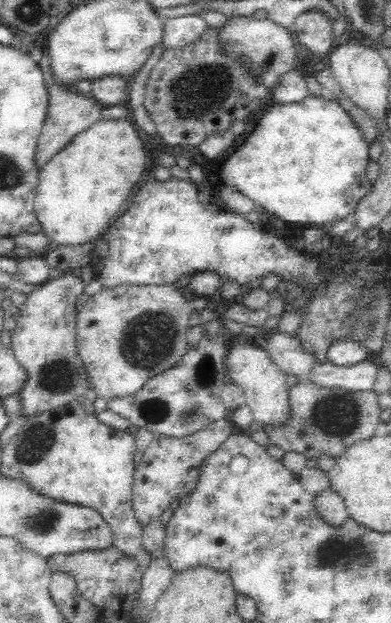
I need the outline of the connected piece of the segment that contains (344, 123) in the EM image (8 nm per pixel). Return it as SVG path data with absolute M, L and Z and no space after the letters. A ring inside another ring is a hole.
M309 94L301 101L272 105L239 149L226 160L219 177L222 183L237 186L251 200L289 223L326 224L353 215L360 199L373 187L373 181L367 178L370 165L369 143L341 102Z

